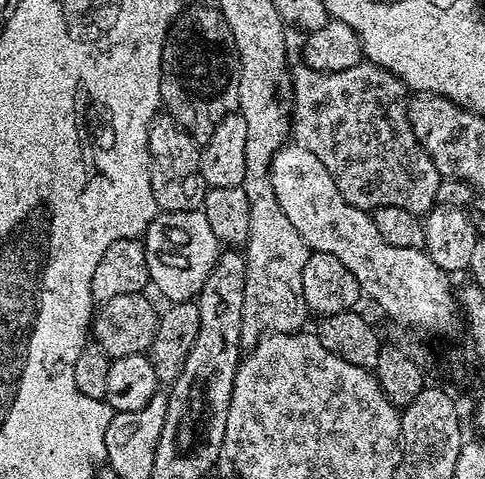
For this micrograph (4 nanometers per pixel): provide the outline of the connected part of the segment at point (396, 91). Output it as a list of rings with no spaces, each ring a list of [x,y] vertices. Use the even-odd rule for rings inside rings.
[[[308,68],[308,77],[304,77],[304,93],[300,93],[300,113],[290,113],[291,136],[294,141],[296,137],[298,144],[308,145],[312,141],[312,129],[336,129],[336,165],[331,166],[331,173],[338,191],[353,208],[375,211],[382,207],[402,207],[402,211],[423,215],[437,204],[436,192],[442,178],[408,125],[406,86],[388,69],[364,68],[346,71]]]

